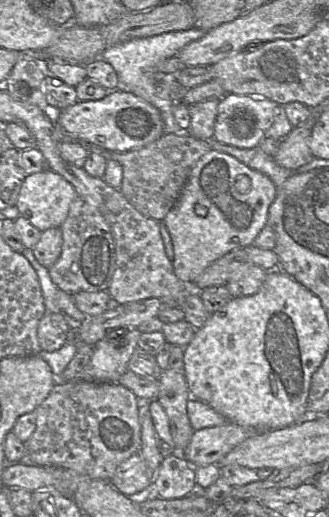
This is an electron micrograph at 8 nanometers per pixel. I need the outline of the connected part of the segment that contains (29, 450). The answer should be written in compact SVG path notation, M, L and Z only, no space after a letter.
M57 380L47 398L33 411L36 429L26 442L26 459L37 466L62 467L109 481L117 467L141 449L141 403L119 383Z

